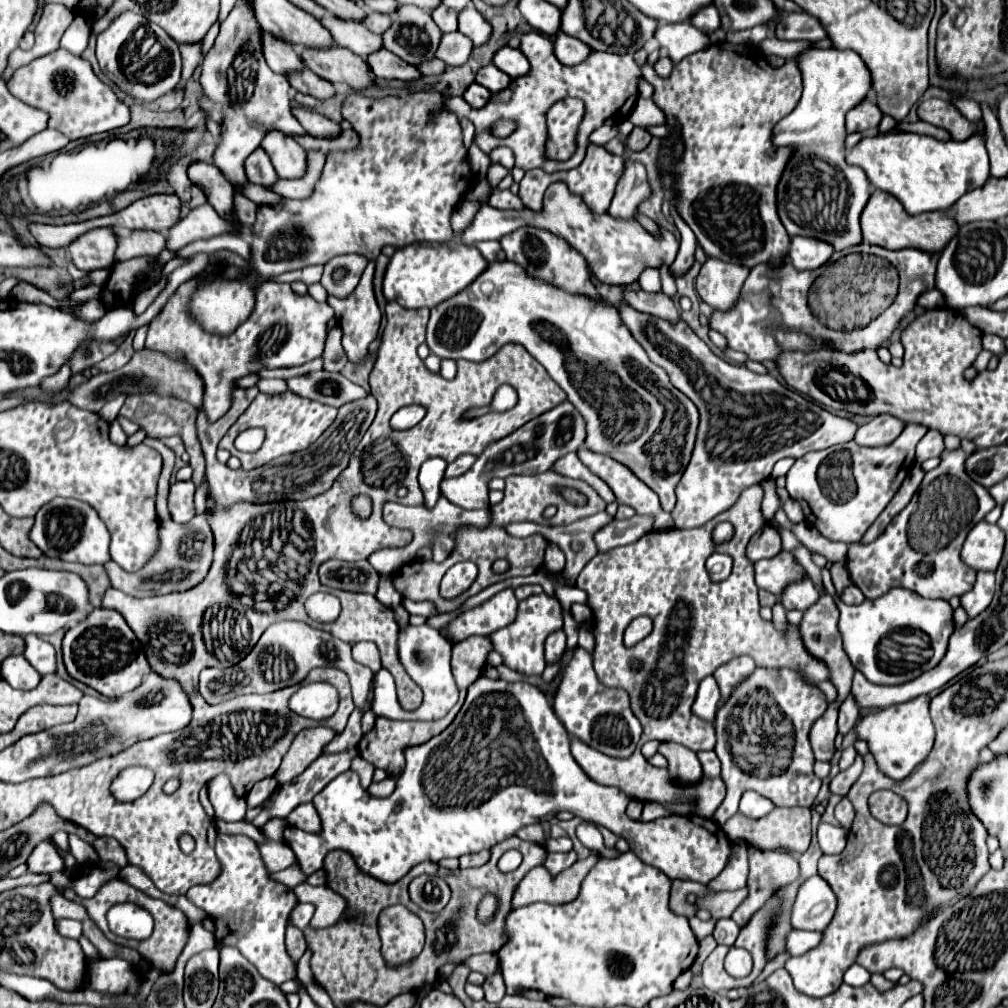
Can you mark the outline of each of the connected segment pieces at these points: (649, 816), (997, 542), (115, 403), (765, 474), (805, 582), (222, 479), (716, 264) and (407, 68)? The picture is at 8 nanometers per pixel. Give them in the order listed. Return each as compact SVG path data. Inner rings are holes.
M646 803L646 805L644 805L644 811L642 811L642 821L654 821L654 819L664 817L664 815L674 815L674 811L664 809L664 807L658 805L658 803Z
M980 521L970 529L962 545L960 557L968 567L976 571L980 569L996 571L1002 551L1004 551L1004 533L1000 531L1000 527L988 521Z
M118 395L116 399L112 399L112 401L108 401L108 403L104 405L104 409L100 411L100 417L102 417L102 419L106 419L108 423L112 423L112 421L116 419L116 415L118 415L118 411L120 411L120 407L124 405L124 401L126 401L126 397L128 397L128 395Z
M630 305L620 307L620 317L622 321L630 327L632 337L644 347L648 353L650 361L662 367L670 383L682 391L700 411L700 427L698 427L698 437L696 437L696 447L692 453L692 459L676 487L676 497L678 503L672 511L674 517L674 527L678 529L692 529L708 523L722 511L730 509L738 495L754 485L762 483L764 479L770 477L772 467L776 461L784 457L800 459L810 451L826 449L832 445L842 445L854 439L854 433L858 425L852 419L836 417L822 409L818 403L802 397L800 393L788 389L786 385L778 383L772 375L758 375L748 371L744 365L730 365L724 359L716 357L708 345L694 335L694 331L686 323L676 323L672 327L670 323L664 323L662 319L652 319L652 315L644 315Z
M804 575L802 579L790 583L790 585L782 591L780 603L784 605L784 609L806 611L818 597L820 597L820 593L818 593L816 587L812 585L812 581Z
M250 387L250 389L236 389L232 391L232 405L226 411L224 417L220 417L218 421L210 423L208 417L204 415L204 411L198 411L198 419L196 419L196 431L198 431L198 439L206 457L206 479L210 483L212 489L212 497L216 503L220 503L222 507L230 507L232 503L238 503L240 499L244 501L252 501L252 503L266 503L266 501L284 501L284 499L308 499L314 495L320 495L324 491L328 491L334 483L334 479L340 475L340 471L344 471L344 467L350 461L352 451L356 449L356 445L360 443L362 435L366 433L366 429L372 425L374 415L376 415L376 399L372 395L358 399L358 401L350 401L346 405L342 405L338 409L338 415L334 419L334 423L320 435L320 439L316 443L312 443L306 451L300 453L292 453L292 455L282 455L280 459L270 461L264 467L258 467L254 471L244 471L244 469L230 469L228 465L220 463L216 459L216 449L220 439L224 437L224 433L232 427L232 423L248 409L248 405L256 399L258 395L258 387Z
M708 259L696 277L698 295L712 309L730 311L740 297L740 289L748 273L750 271L746 267L740 267L736 263Z
M378 49L372 55L368 55L368 67L376 77L382 79L400 79L400 81L410 81L418 79L420 71L416 71L414 65L404 63L400 57L388 53L386 49Z

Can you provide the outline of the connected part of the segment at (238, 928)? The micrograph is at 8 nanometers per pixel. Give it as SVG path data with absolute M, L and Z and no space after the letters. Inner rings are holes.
M218 835L216 855L222 863L222 873L216 881L208 885L192 887L186 897L208 913L214 921L216 947L236 947L242 955L256 965L262 977L282 985L296 977L296 961L288 955L284 933L290 911L296 907L298 899L292 889L268 879L268 871L260 859L256 841L246 835Z

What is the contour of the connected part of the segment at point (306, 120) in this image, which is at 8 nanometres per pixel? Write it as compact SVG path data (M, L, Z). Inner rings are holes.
M294 105L292 107L292 115L298 119L298 123L310 133L310 135L316 135L316 137L334 137L340 127L338 123L326 119L324 115L308 109L308 107L300 107L300 105Z

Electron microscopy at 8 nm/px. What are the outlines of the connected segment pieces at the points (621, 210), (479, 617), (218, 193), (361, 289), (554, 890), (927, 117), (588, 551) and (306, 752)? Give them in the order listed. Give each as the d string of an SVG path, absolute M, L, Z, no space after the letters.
M626 157L624 173L618 181L616 195L608 209L610 215L620 215L622 219L632 217L638 205L650 195L650 185L646 181L646 169L642 163L636 163Z
M508 587L482 605L462 611L458 617L446 623L442 627L442 637L454 645L472 635L492 635L516 619L516 609L518 599L514 597L514 589Z
M194 161L188 167L188 177L194 185L198 185L204 195L208 197L208 203L220 213L220 217L230 219L228 207L232 207L232 183L222 175L222 171L212 163Z
M374 261L368 263L368 267L362 273L362 279L358 283L358 287L346 297L346 299L338 299L328 295L328 305L332 305L332 309L336 311L336 321L340 323L340 327L344 329L344 337L342 337L342 345L344 351L348 355L348 359L352 363L362 361L362 357L368 355L368 345L376 339L378 329L380 329L380 319L382 313L378 309L378 303L374 299L374 291L372 291L372 277L374 277Z
M590 855L588 859L576 861L572 867L564 869L556 877L552 877L544 867L534 867L520 883L516 889L516 895L512 899L514 907L524 907L536 901L552 903L552 905L562 905L568 901L574 901L580 893L580 885L588 871L594 867L598 861L596 855Z
M944 99L920 101L918 117L926 123L932 123L936 127L946 129L954 141L970 139L972 135L976 135L980 131L976 123L968 121L952 103L944 101Z
M602 511L602 513L596 513L596 515L590 515L590 517L572 521L572 523L568 523L568 525L558 525L558 527L552 527L552 525L538 525L538 523L532 523L532 521L522 521L522 523L510 523L510 525L506 525L504 529L506 529L506 533L512 535L512 537L528 537L528 535L536 535L536 533L538 533L538 535L542 535L544 539L556 543L556 545L564 551L564 555L566 555L566 565L564 565L564 571L562 571L560 575L564 577L566 583L572 585L572 583L576 581L578 573L582 571L582 567L594 557L594 539L592 539L592 535L594 535L598 529L602 529L606 523L610 523L610 519L612 519L612 517L610 517L606 511Z
M318 726L300 731L274 775L278 783L286 783L300 775L318 755L324 753L324 747L332 739L334 731L327 727Z

